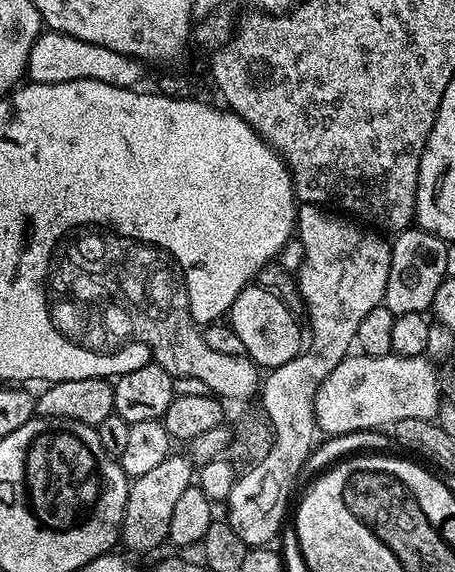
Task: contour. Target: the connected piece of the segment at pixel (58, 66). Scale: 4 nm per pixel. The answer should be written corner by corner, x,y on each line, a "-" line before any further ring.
46,30
37,38
31,49
27,75
35,83
66,83
90,79
116,87
136,88
140,84
137,82
144,77
145,70
147,70
146,64
135,57
115,53
115,49
107,49
91,41
79,41
58,31

